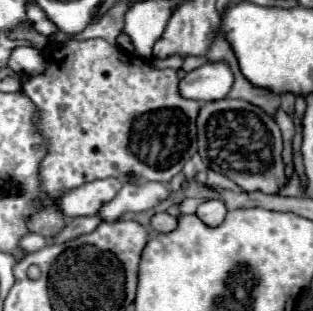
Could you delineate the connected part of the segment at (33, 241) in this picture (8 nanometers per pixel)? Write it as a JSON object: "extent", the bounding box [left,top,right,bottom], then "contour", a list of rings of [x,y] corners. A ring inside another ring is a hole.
{"extent":[19,234,47,254],"contour":[[[27,234],[27,236],[21,238],[19,248],[23,250],[23,254],[27,254],[27,252],[35,252],[35,250],[43,248],[45,244],[47,244],[47,240],[43,236],[39,236],[39,234]]]}

